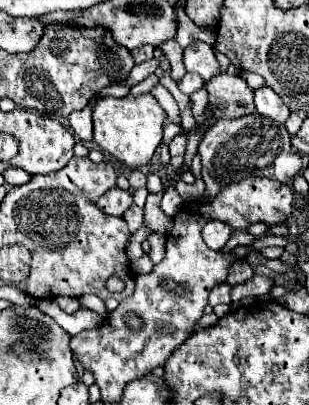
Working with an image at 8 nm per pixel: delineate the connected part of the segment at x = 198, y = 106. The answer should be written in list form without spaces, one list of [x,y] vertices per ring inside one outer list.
[[[203,87],[197,91],[195,91],[192,95],[190,95],[191,101],[191,110],[193,117],[198,123],[204,123],[207,128],[212,127],[214,123],[216,123],[217,119],[206,119],[204,117],[204,109],[206,109],[208,105],[208,93],[207,90]]]

